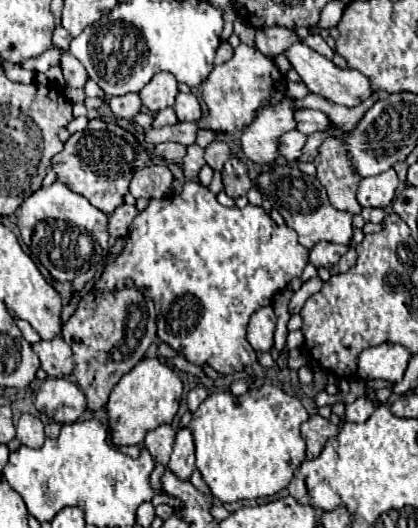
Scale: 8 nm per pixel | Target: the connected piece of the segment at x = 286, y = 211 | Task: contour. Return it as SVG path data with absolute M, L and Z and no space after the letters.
M272 165L268 171L256 177L258 191L268 197L272 207L284 217L286 225L294 229L306 249L312 249L318 241L342 243L348 245L352 241L352 215L348 211L338 211L330 205L326 189L318 183L316 177L302 173L296 165Z

